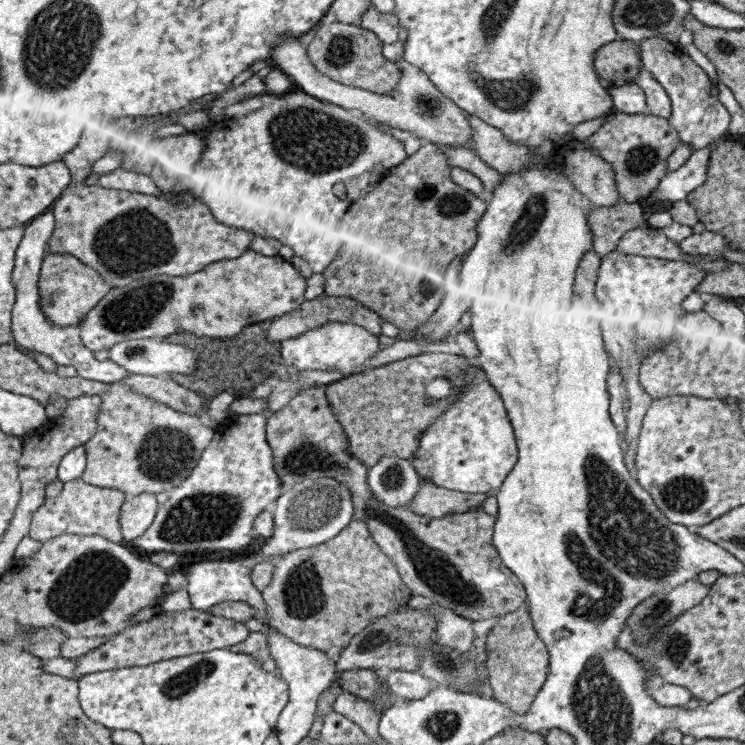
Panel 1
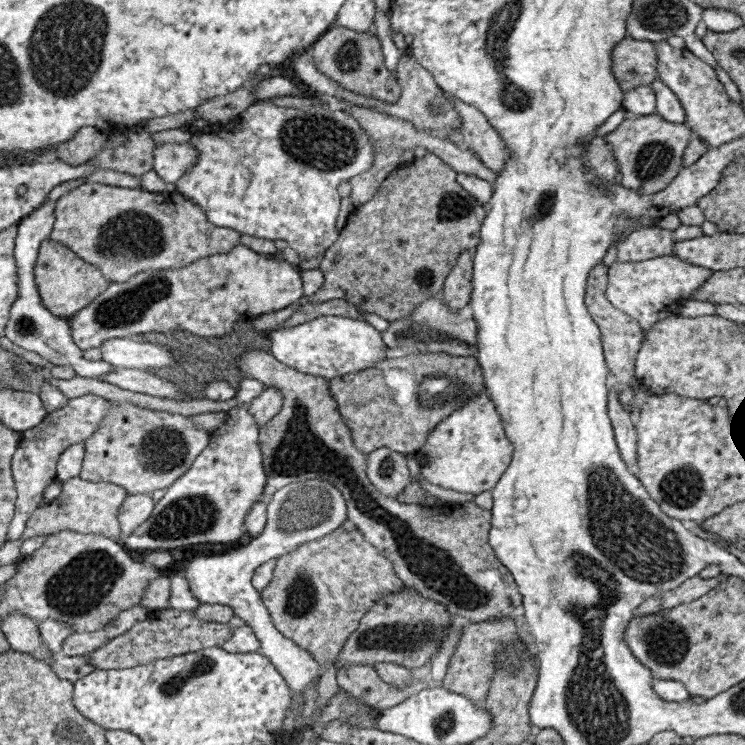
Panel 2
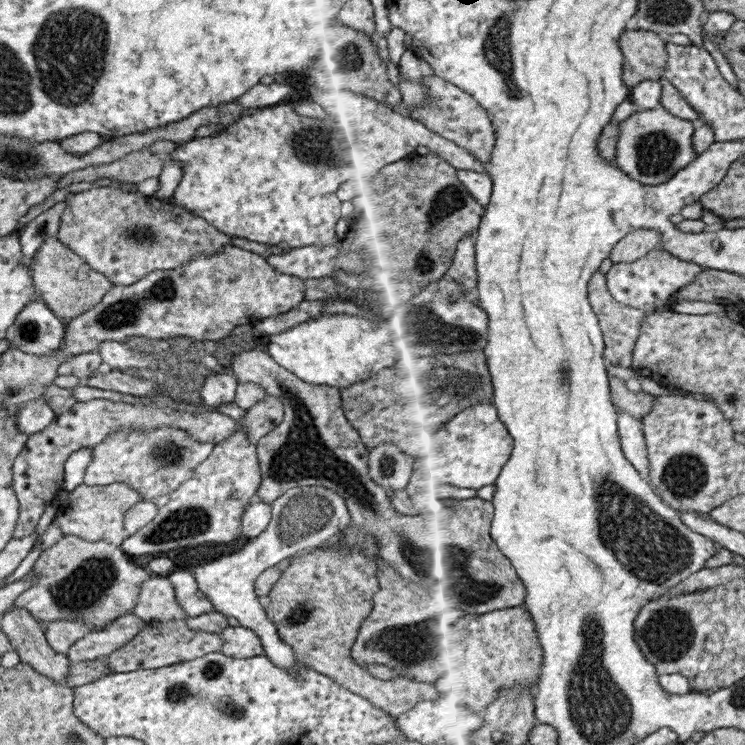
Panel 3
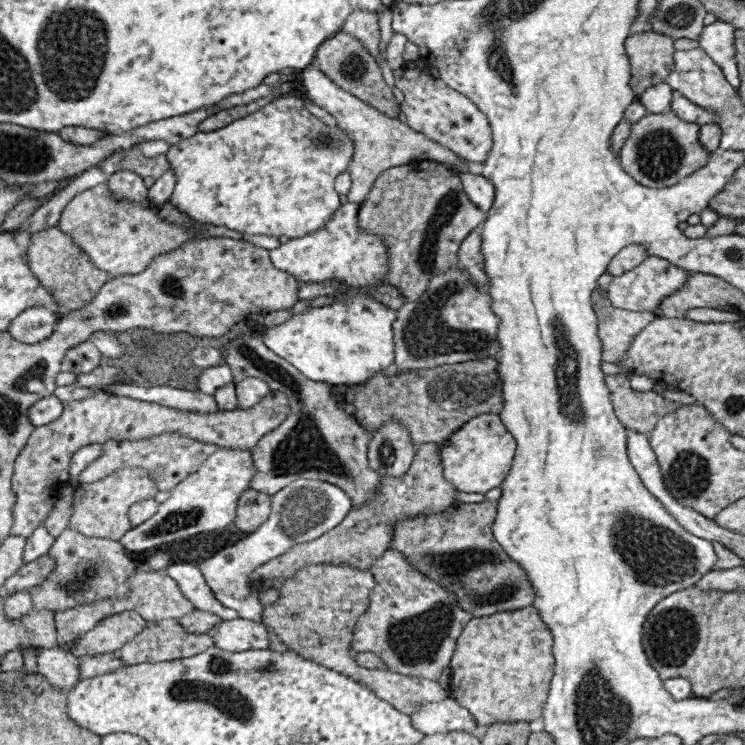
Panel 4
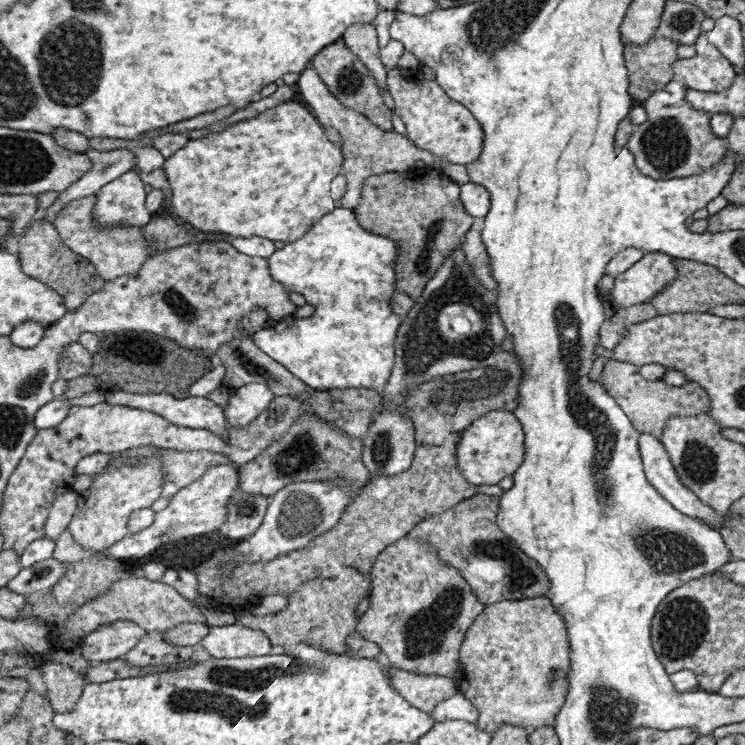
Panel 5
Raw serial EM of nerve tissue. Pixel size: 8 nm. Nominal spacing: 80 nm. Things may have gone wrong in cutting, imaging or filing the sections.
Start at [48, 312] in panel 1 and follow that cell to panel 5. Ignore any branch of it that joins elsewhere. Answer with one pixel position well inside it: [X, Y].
[42, 255]

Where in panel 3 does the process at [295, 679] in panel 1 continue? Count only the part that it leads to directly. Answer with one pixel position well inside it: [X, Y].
[303, 518]

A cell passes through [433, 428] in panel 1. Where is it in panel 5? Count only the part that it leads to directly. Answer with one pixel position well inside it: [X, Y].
[492, 449]

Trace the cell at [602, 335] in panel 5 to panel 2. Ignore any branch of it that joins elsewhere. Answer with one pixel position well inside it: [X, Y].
[621, 339]

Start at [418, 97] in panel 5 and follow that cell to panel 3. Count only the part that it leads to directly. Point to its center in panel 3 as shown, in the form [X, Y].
[449, 113]

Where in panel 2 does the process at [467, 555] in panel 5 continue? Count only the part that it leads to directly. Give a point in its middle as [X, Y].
[443, 552]

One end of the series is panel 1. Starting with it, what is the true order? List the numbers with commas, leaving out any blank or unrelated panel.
1, 2, 3, 4, 5

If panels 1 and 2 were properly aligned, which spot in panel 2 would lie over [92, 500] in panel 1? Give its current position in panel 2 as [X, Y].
[86, 498]

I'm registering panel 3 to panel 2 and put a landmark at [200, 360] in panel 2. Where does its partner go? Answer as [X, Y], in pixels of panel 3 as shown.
[201, 365]

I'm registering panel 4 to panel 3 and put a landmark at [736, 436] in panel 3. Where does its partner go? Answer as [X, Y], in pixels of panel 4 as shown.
[737, 441]

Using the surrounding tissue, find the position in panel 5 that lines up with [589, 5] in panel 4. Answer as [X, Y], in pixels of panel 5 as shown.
[584, 12]

